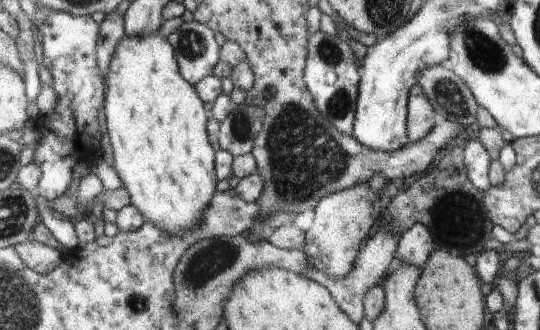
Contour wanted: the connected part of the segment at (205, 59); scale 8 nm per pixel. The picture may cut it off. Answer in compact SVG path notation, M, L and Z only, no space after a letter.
M183 22L168 36L183 79L196 86L211 73L222 50L213 39L213 31L200 22Z

